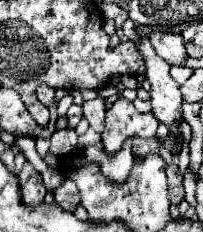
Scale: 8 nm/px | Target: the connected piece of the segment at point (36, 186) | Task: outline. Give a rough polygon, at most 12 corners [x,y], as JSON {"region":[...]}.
{"region":[[24,164],[18,174],[22,200],[40,204],[46,188],[38,170]]}

